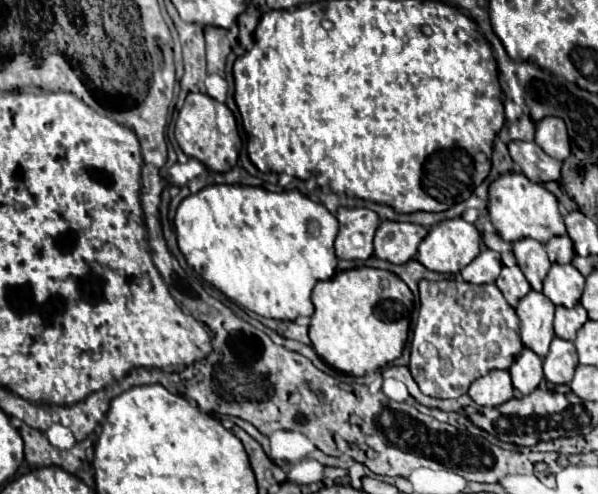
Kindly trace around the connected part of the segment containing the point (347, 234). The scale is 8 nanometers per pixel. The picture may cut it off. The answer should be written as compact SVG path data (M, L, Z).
M338 208L336 218L340 232L334 240L334 250L340 260L366 260L374 254L372 238L380 224L376 212L368 208Z

